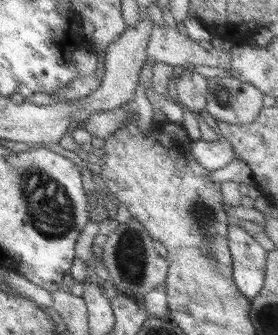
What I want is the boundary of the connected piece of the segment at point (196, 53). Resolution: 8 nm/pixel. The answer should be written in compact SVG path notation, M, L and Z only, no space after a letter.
M153 22L153 31L147 42L148 60L165 65L209 65L219 69L229 69L231 51L220 47L211 47L205 51L198 42L183 35L168 25L159 26Z

